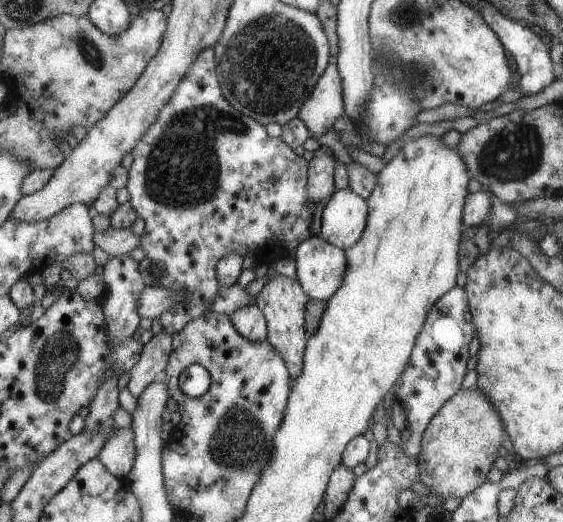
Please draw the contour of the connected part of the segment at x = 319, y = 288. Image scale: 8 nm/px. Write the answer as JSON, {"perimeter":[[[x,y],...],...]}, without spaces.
{"perimeter":[[[321,235],[309,237],[293,253],[297,279],[310,299],[328,301],[345,282],[347,253]]]}

